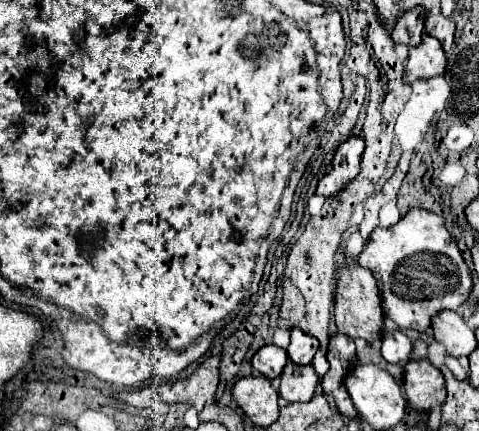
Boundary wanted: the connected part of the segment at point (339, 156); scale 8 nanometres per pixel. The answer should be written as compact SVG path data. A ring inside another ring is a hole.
M352 136L346 142L342 142L332 160L332 170L324 174L318 182L318 194L322 196L334 196L342 190L342 186L354 178L360 170L360 156L364 152L364 138Z

